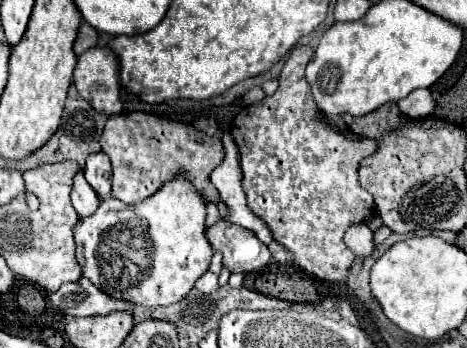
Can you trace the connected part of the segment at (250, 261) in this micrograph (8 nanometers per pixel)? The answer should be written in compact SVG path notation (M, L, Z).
M220 220L211 227L206 229L206 236L212 244L212 248L216 248L218 252L222 252L224 256L224 266L230 272L256 272L260 268L264 268L270 260L270 250L266 244L262 244L254 232L243 229L241 226Z

